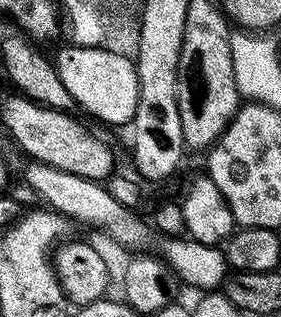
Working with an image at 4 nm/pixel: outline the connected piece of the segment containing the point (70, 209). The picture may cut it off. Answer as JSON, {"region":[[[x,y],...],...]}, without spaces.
{"region":[[[30,160],[25,164],[27,165],[23,175],[26,183],[54,212],[74,222],[77,220],[103,229],[115,242],[125,247],[133,247],[135,251],[144,250],[141,248],[152,243],[154,233],[152,226],[147,221],[145,223],[137,215],[138,212],[121,205],[102,182],[70,175],[65,171],[59,171],[58,168],[51,167],[49,164],[41,164],[35,160]]]}

